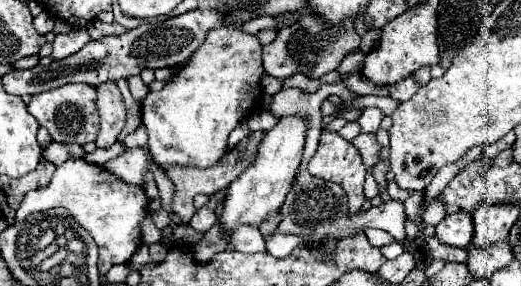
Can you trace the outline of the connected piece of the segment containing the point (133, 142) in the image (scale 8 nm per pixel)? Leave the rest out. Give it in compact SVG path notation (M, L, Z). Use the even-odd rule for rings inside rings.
M144 126L138 127L133 133L127 135L123 143L127 148L143 147L147 145L148 134Z

